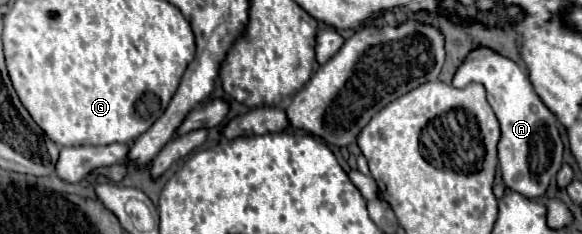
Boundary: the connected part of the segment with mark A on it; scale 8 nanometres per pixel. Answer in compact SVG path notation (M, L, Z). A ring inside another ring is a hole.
M479 47L469 53L465 63L457 69L453 85L461 89L469 83L481 83L485 87L487 101L499 119L501 139L497 145L497 157L503 183L507 185L507 189L517 191L527 199L543 197L551 179L559 171L563 157L563 143L557 131L557 117L539 99L531 81L517 67L517 63L507 57L501 57L499 53L487 47Z

